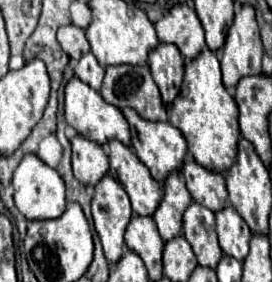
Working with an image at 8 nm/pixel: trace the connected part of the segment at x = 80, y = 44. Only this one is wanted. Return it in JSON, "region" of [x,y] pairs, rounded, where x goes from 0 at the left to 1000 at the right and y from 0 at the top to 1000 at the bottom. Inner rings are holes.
{"region":[[[239,89],[210,110],[210,145],[224,152],[232,181],[261,209],[290,209],[298,195],[327,188],[327,145],[313,131],[313,110],[276,89]]]}

